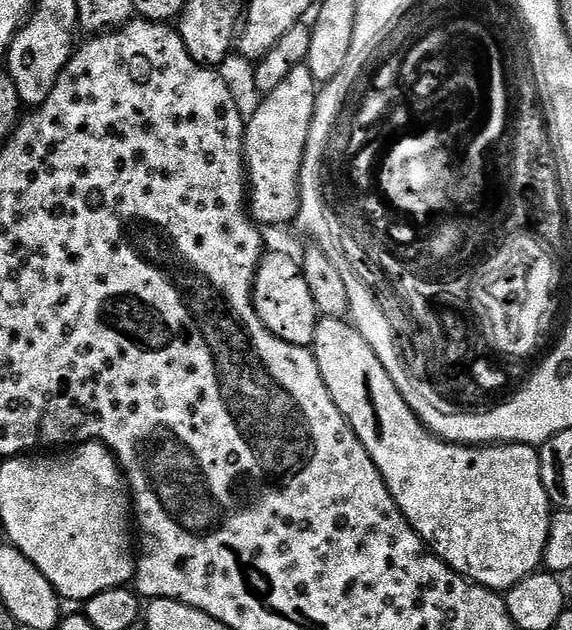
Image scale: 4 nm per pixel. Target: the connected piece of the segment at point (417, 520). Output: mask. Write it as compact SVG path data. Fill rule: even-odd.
M321 316L316 337L312 341L310 348L316 355L318 371L322 371L322 379L326 383L326 387L338 407L338 411L342 411L342 415L350 423L350 427L358 435L360 442L366 447L370 459L374 459L374 463L378 467L378 471L382 475L390 495L394 499L396 508L402 511L404 519L410 523L413 534L419 537L421 542L427 545L429 550L435 553L439 560L447 563L453 574L466 577L469 581L484 586L485 589L507 591L513 589L518 582L526 579L541 568L554 506L549 501L548 492L542 483L540 455L533 446L519 443L497 443L482 446L458 445L455 441L446 441L443 437L437 437L432 430L427 429L422 424L420 416L408 406L406 399L402 399L398 387L394 387L394 379L390 379L390 371L386 371L386 367L382 367L382 363L378 363L378 355L374 355L370 343L366 343L366 339L362 339L362 335L356 330L355 325L347 320L338 317Z

